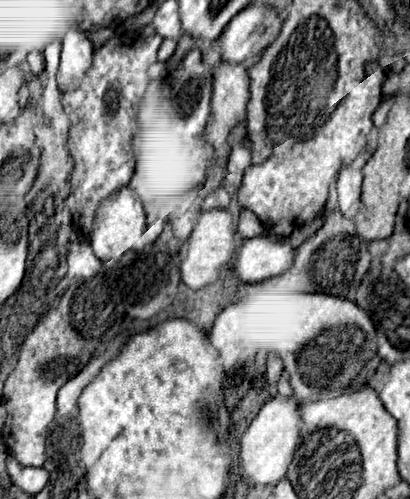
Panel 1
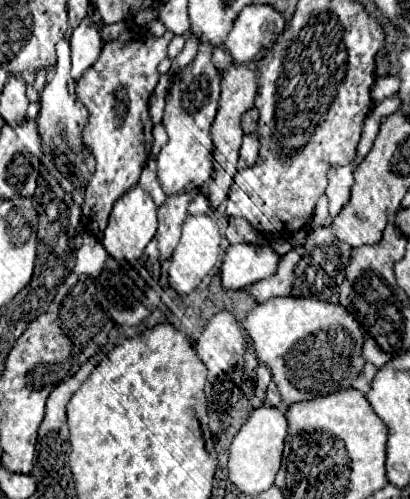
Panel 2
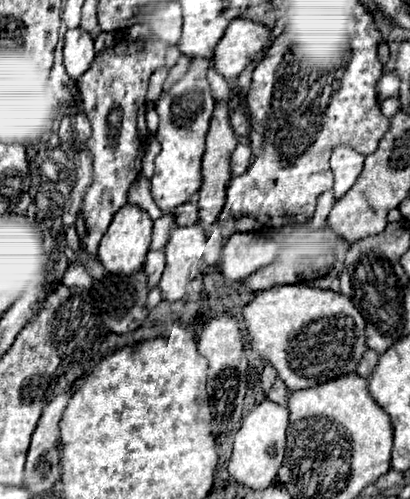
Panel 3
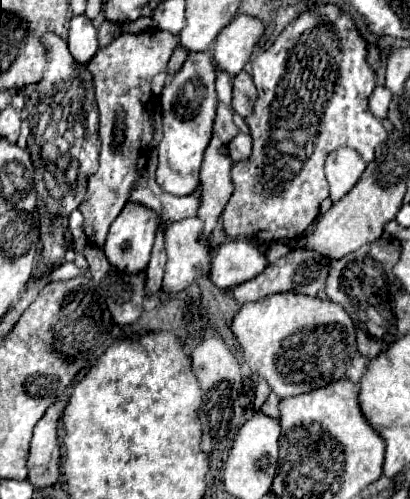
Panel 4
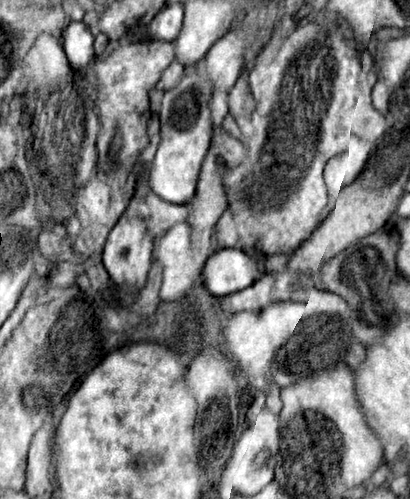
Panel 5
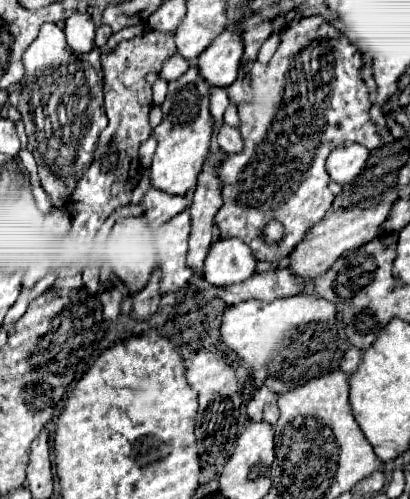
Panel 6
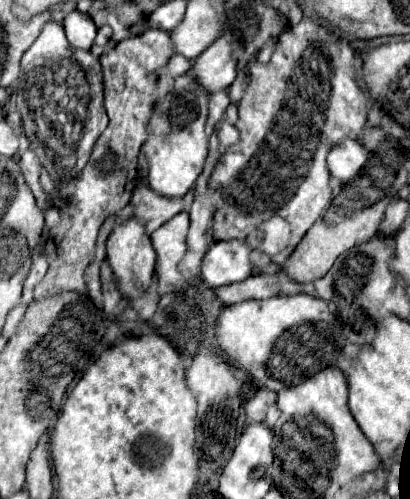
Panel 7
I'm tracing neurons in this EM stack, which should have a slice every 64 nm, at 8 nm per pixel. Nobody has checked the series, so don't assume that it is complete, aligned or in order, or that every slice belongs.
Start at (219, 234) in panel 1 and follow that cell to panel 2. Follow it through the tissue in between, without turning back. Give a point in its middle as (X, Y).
(195, 256)

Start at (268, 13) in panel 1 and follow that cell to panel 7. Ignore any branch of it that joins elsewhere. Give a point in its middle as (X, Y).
(215, 67)

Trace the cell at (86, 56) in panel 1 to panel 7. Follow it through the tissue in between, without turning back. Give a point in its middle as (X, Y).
(80, 28)

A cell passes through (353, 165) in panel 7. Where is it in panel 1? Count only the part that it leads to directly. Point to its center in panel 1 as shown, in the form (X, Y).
(350, 183)

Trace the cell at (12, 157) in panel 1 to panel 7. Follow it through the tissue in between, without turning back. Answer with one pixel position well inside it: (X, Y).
(6, 201)

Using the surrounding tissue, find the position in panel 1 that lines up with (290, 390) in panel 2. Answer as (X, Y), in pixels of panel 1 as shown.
(300, 384)

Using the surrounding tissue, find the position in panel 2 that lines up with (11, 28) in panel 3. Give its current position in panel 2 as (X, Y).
(17, 18)

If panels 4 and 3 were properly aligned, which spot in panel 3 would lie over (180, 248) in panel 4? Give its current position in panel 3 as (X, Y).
(174, 258)

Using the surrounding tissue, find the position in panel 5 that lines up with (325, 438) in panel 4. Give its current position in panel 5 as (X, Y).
(327, 429)

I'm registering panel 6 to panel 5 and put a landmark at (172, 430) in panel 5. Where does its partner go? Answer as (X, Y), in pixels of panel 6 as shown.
(174, 421)

